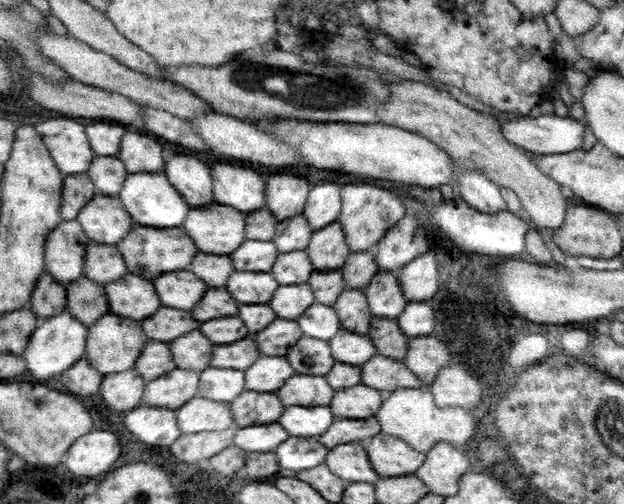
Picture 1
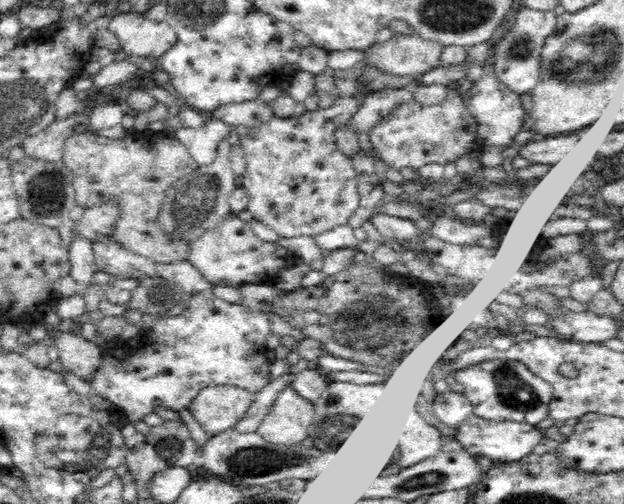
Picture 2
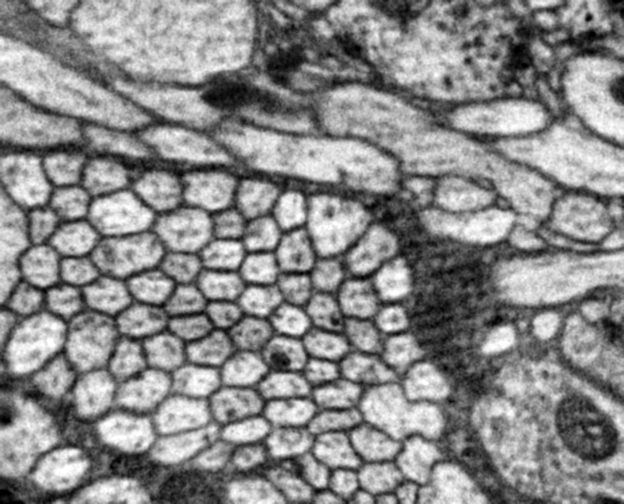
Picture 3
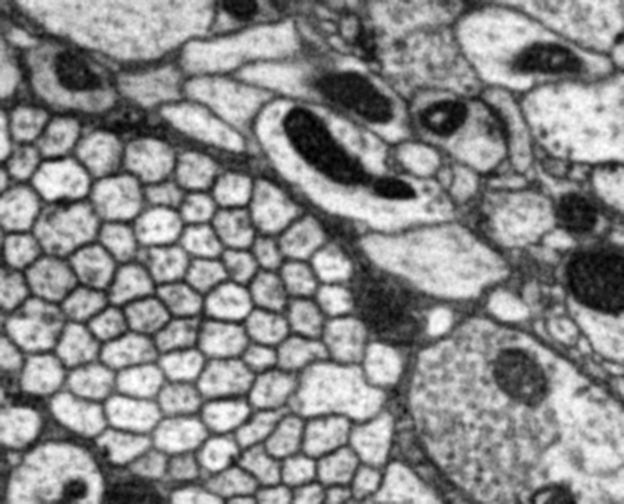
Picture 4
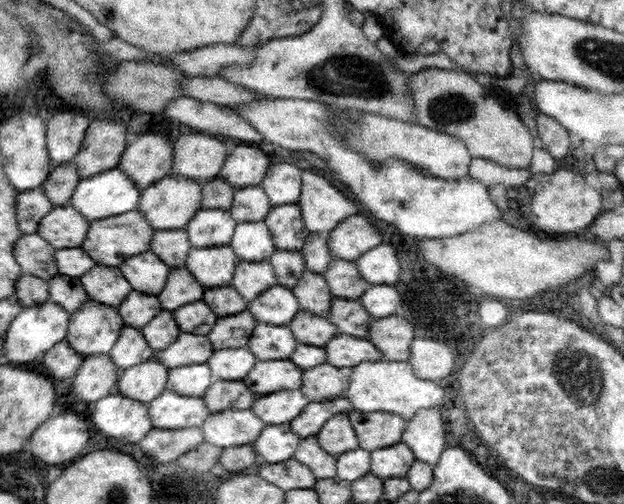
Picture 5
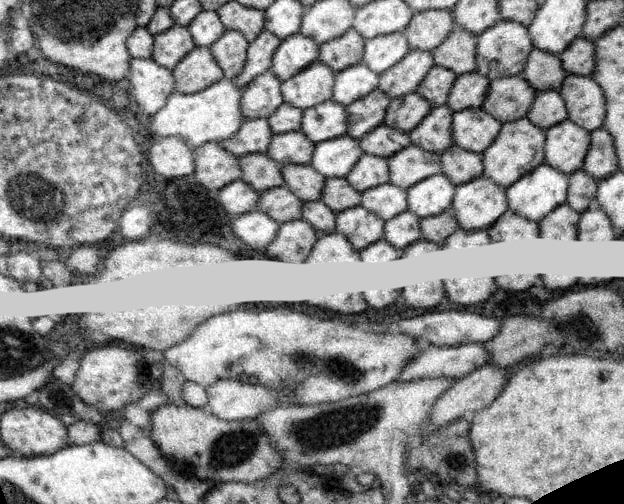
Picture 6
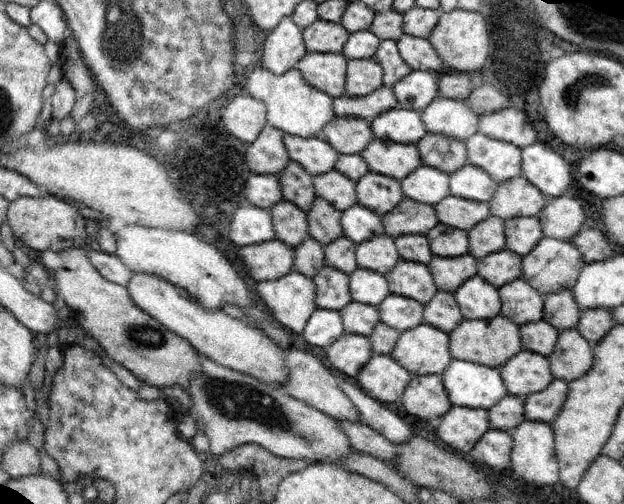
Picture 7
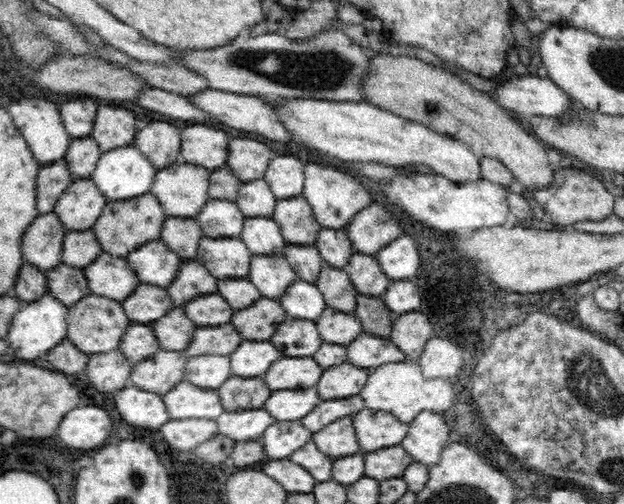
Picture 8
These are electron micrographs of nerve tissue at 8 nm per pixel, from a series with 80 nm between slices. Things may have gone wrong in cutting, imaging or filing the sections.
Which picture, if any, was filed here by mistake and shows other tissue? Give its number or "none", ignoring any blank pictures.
2

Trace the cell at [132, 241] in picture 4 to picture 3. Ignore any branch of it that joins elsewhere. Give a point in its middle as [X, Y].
[186, 267]

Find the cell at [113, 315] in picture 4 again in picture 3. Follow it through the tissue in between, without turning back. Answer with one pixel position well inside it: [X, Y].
[166, 351]

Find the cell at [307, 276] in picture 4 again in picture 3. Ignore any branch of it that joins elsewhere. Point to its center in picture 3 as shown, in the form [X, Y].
[357, 298]

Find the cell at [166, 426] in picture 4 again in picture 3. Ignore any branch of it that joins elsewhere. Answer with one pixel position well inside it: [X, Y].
[248, 431]

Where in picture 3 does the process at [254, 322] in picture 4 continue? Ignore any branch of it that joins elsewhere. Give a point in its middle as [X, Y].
[322, 345]

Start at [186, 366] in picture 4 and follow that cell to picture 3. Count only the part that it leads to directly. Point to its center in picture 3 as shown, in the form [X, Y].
[247, 368]

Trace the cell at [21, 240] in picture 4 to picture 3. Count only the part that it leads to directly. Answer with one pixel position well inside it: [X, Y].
[80, 271]

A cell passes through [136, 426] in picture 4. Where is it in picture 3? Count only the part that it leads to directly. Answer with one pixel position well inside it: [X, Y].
[178, 414]

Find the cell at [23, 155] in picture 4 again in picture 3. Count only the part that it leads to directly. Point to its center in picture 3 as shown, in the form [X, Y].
[72, 203]

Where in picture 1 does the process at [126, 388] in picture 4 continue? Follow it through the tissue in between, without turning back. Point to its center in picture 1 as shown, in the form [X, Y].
[224, 384]

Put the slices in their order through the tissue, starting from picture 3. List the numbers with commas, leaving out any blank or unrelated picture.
3, 1, 8, 7, 5, 6, 4

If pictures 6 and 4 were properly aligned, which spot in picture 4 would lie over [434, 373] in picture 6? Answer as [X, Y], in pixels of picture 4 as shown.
[224, 89]

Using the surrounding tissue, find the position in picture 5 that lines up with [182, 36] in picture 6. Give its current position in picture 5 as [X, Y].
[378, 466]

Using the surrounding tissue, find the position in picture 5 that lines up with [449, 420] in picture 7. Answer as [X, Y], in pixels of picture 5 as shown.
[121, 145]

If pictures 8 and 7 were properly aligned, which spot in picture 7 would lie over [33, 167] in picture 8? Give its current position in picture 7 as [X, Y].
[552, 422]

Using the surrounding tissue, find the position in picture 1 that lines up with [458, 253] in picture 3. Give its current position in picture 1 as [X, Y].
[486, 258]

